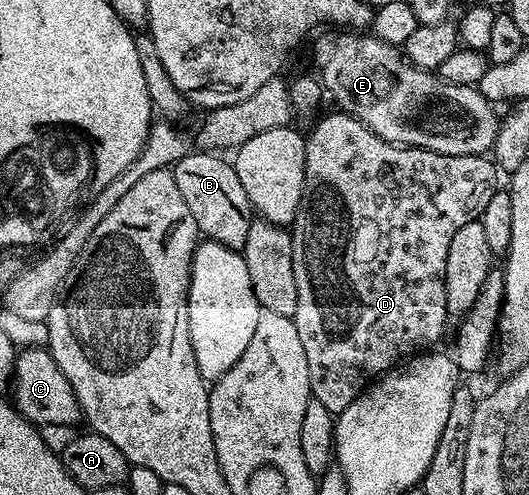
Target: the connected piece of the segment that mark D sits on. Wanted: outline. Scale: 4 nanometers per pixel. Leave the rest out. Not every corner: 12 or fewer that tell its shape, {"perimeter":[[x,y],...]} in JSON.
{"perimeter":[[306,135],[295,327],[338,416],[443,334],[481,154]]}

